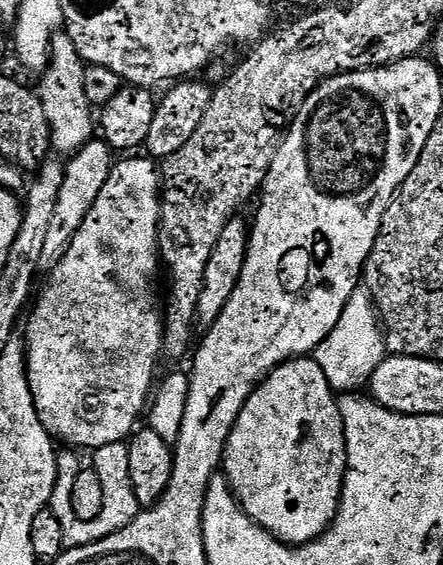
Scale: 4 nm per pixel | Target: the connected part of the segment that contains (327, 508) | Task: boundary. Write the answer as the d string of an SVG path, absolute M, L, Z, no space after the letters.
M301 358L288 361L279 366L266 380L254 389L243 409L240 410L239 417L235 420L235 426L231 430L230 437L226 440L226 448L223 450L221 471L227 472L224 477L225 483L234 494L234 499L242 507L243 512L256 524L266 524L267 528L273 528L278 535L286 540L307 540L314 536L330 520L331 513L334 512L335 497L338 492L338 479L342 475L342 461L346 459L346 443L344 442L344 424L340 418L340 410L336 399L335 389L332 387L328 376L325 374L323 365L314 358Z

